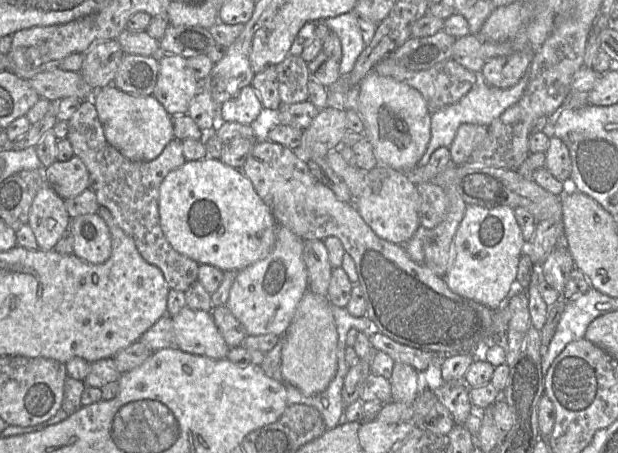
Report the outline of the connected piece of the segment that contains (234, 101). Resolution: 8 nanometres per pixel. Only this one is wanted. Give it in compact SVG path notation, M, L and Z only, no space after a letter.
M248 85L239 94L219 106L219 122L251 124L260 114L263 105L257 91Z

